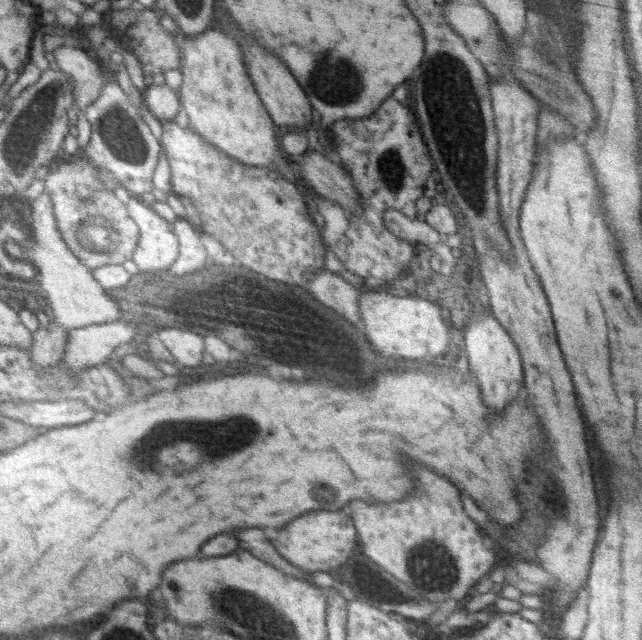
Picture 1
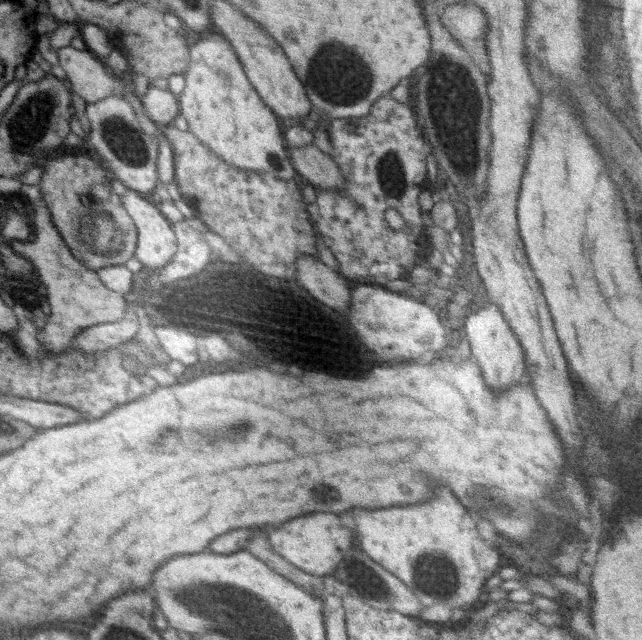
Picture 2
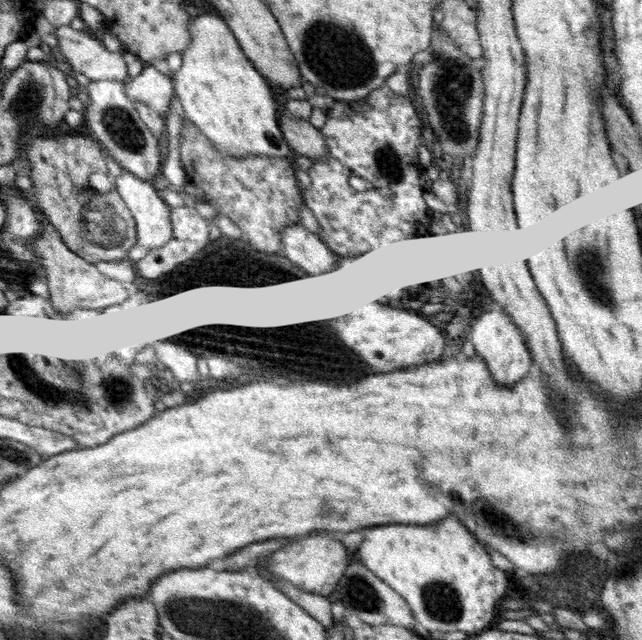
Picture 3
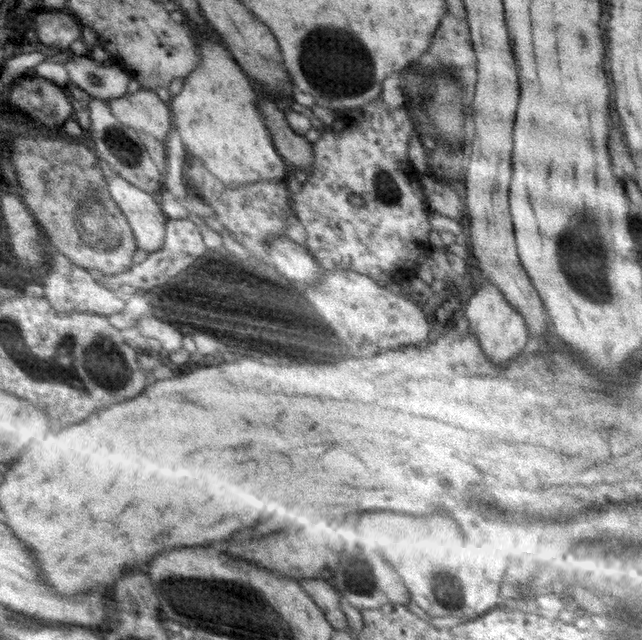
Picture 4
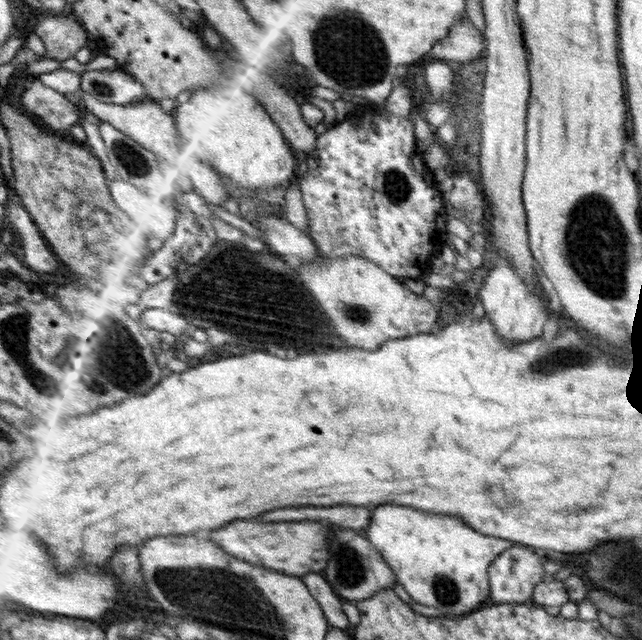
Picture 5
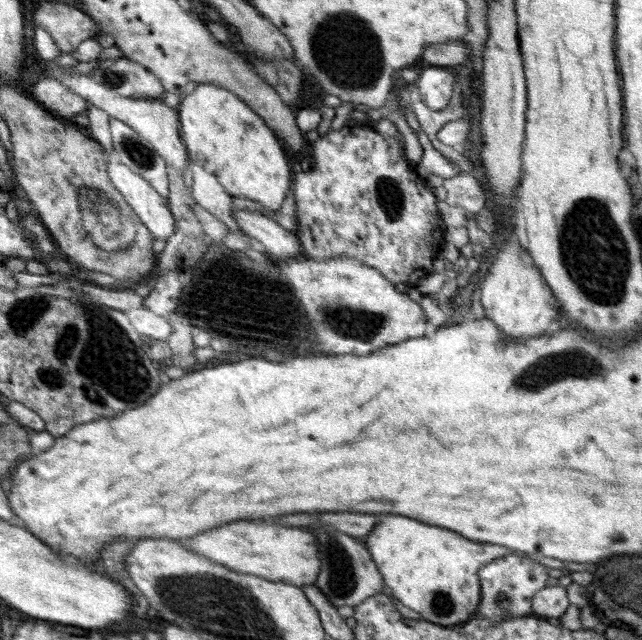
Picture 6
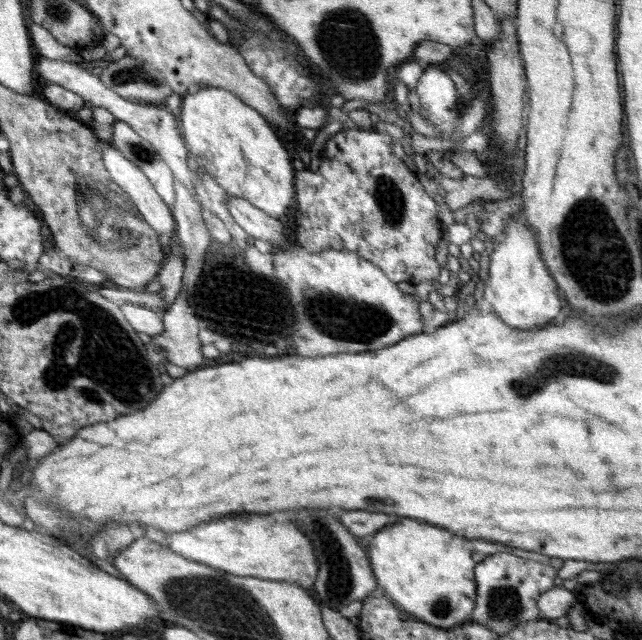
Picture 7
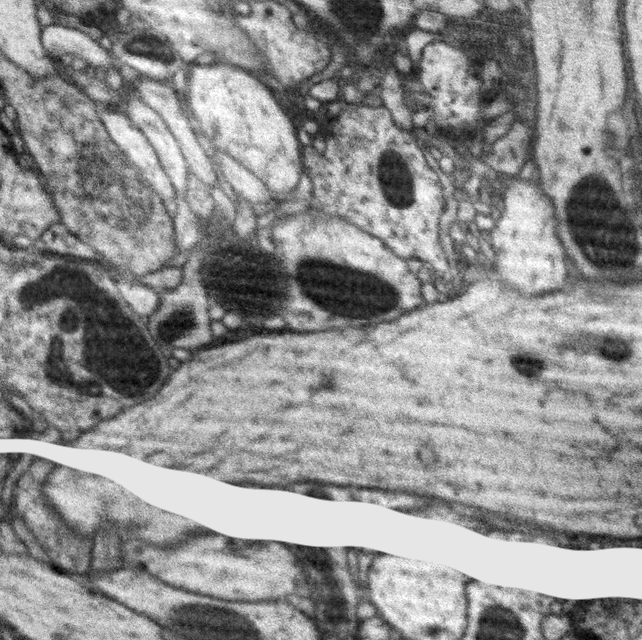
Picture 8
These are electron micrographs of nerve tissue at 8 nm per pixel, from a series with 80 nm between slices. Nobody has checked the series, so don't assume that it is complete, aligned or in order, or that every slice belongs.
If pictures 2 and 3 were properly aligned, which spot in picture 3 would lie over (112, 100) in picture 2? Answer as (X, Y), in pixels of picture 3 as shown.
(107, 80)

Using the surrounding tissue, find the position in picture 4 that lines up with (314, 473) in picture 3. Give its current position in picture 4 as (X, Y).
(303, 456)

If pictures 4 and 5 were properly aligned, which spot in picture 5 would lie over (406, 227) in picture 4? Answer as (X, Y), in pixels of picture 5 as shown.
(418, 221)

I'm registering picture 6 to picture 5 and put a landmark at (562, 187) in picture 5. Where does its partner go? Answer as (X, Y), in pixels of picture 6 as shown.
(558, 195)

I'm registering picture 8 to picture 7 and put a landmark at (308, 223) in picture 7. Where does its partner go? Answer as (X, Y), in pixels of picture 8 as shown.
(313, 199)

